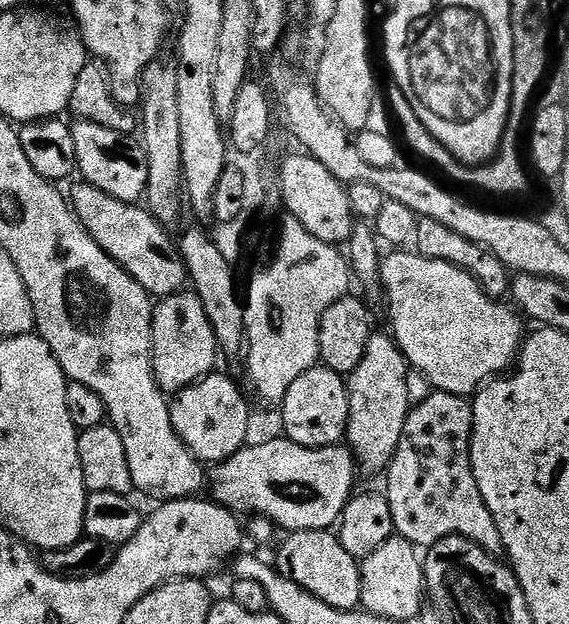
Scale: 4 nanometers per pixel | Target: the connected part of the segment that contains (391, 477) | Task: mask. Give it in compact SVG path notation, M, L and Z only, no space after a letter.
M437 390L431 391L430 396L419 404L413 405L404 422L400 446L396 446L396 454L384 473L384 495L392 510L395 533L412 542L419 550L430 548L449 536L463 536L476 542L485 552L498 554L503 551L496 518L492 518L480 494L480 486L476 486L476 478L470 465L470 435L473 433L474 410L471 401L465 396Z

